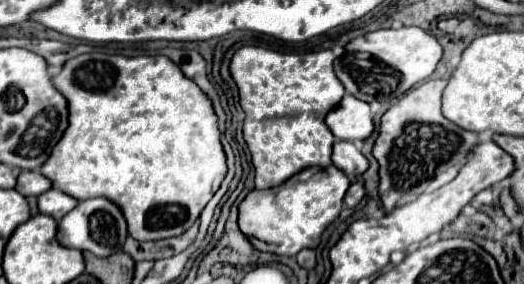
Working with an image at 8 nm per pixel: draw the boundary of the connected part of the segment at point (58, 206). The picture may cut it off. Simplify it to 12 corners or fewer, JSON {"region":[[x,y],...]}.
{"region":[[54,188],[38,196],[40,214],[60,220],[78,200]]}

